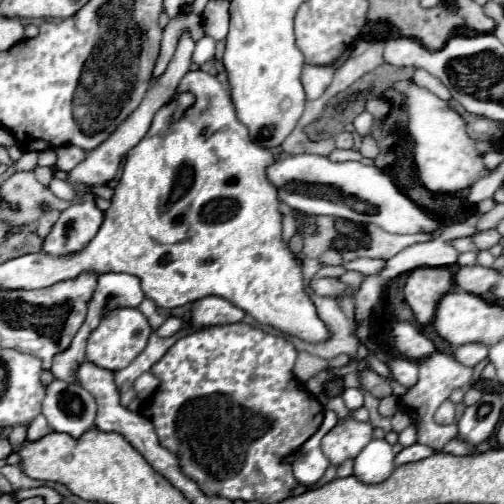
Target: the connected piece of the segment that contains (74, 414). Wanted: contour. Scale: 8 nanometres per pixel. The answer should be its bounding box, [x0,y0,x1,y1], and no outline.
[43,379,97,439]

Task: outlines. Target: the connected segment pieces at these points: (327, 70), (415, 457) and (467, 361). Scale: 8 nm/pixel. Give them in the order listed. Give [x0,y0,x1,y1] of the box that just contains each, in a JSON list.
[[301,65,335,99],[395,443,435,465],[455,343,487,367]]

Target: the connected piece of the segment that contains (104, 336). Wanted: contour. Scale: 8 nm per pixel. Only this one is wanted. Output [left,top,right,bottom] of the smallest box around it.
[87,307,151,371]

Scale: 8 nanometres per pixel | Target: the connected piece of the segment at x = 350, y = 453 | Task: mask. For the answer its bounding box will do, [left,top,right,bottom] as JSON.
[321,419,373,465]

